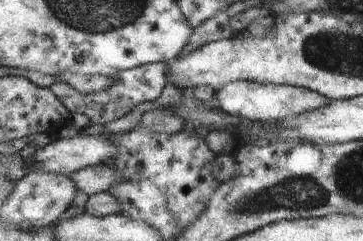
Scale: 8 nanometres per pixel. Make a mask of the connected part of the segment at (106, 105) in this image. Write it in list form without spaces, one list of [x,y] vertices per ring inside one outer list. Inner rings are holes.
[[[151,63],[134,69],[121,71],[117,76],[113,77],[114,83],[104,91],[98,93],[89,93],[84,95],[72,86],[59,80],[52,84],[50,89],[54,91],[58,99],[66,106],[71,113],[79,112],[89,117],[91,124],[105,125],[117,118],[121,118],[128,114],[137,104],[143,102],[151,102],[161,94],[167,83],[166,74],[168,72],[168,63]]]

